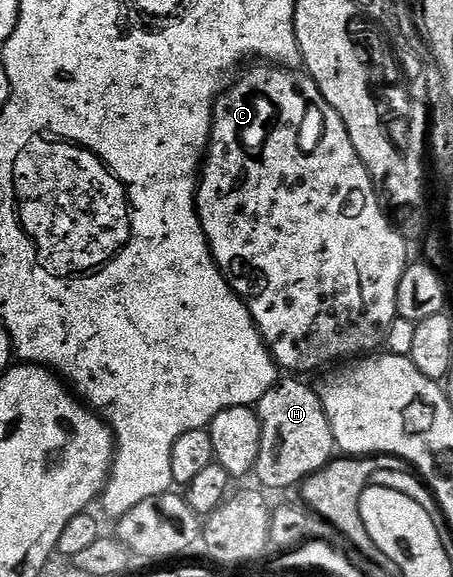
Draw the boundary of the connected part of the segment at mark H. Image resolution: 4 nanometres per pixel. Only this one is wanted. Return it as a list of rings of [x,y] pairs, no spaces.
[[[289,377],[286,381],[279,381],[257,404],[255,410],[261,419],[261,453],[257,458],[255,479],[265,487],[293,487],[304,484],[306,479],[313,476],[316,471],[322,471],[329,463],[333,462],[337,451],[337,441],[329,424],[327,413],[321,404],[320,394],[313,391],[305,383],[300,383],[300,378]]]

